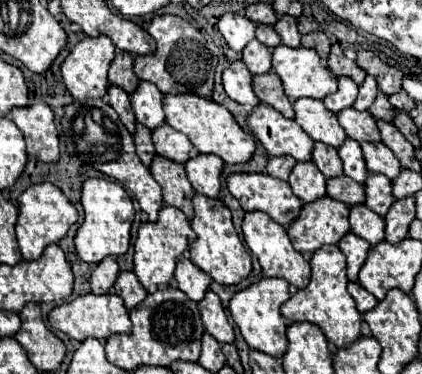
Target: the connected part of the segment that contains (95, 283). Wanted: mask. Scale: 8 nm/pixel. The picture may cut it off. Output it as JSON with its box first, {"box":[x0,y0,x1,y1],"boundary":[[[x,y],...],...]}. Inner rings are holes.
{"box":[91,257,119,295],"boundary":[[[113,257],[103,259],[103,263],[97,263],[91,273],[91,293],[95,295],[107,293],[109,287],[113,287],[117,275],[119,275],[119,267]]]}

